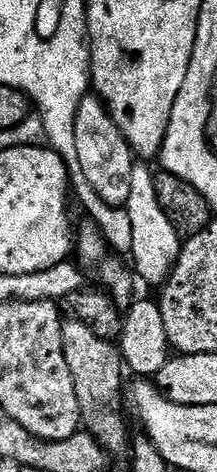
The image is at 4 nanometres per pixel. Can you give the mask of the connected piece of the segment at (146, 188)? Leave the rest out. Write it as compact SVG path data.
M135 165L132 172L132 193L128 196L124 207L126 218L130 221L130 254L134 257L133 269L138 269L139 279L147 278L155 288L161 287L174 271L178 257L182 251L184 239L172 228L172 220L160 208L160 196L156 196L154 183L155 171L149 170L149 165Z

